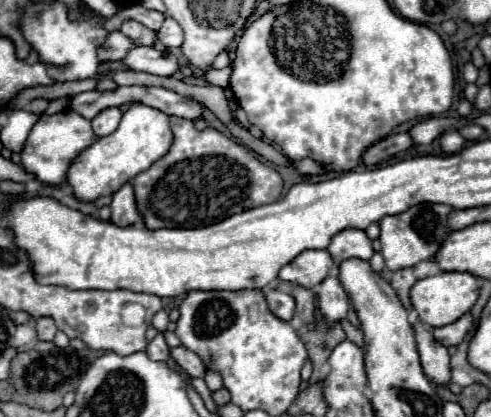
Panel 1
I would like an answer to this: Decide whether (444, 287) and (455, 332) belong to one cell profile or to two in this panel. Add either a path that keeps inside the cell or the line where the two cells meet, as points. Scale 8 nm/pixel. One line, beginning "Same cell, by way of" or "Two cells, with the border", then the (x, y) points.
Two cells, with the border (433, 329), (441, 328), (442, 326), (452, 324), (452, 322), (456, 322), (456, 320), (459, 320), (464, 314), (467, 314), (470, 311)

